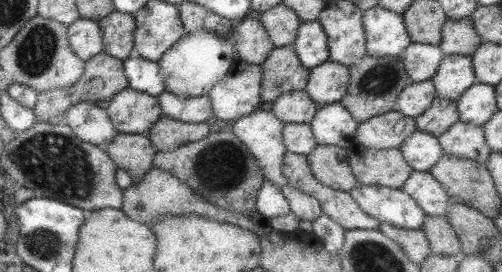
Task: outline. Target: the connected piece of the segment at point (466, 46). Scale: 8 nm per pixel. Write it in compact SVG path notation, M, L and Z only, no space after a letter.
M470 18L446 19L441 28L438 48L443 55L471 56L482 41L473 29Z

